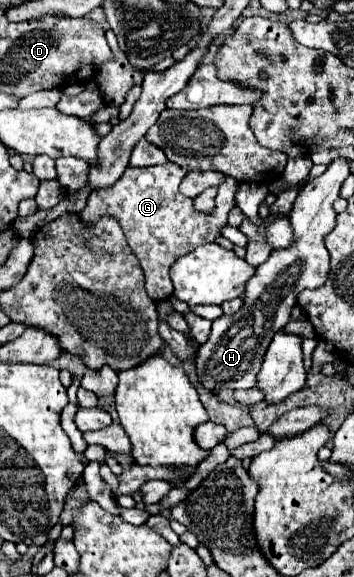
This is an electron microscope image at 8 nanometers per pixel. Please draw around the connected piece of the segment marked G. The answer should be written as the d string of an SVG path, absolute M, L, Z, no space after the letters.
M172 161L144 169L126 167L124 175L112 187L92 191L86 207L78 213L84 225L94 225L106 215L114 217L120 223L126 235L126 243L132 249L134 257L140 261L140 267L144 271L146 293L154 297L154 301L164 301L166 297L172 295L170 267L176 263L176 259L220 237L222 229L228 225L228 211L236 205L234 197L240 187L240 181L236 181L234 177L226 177L218 185L214 211L212 213L196 211L194 199L184 197L180 193L180 183L186 177L186 173L188 171L184 167Z

